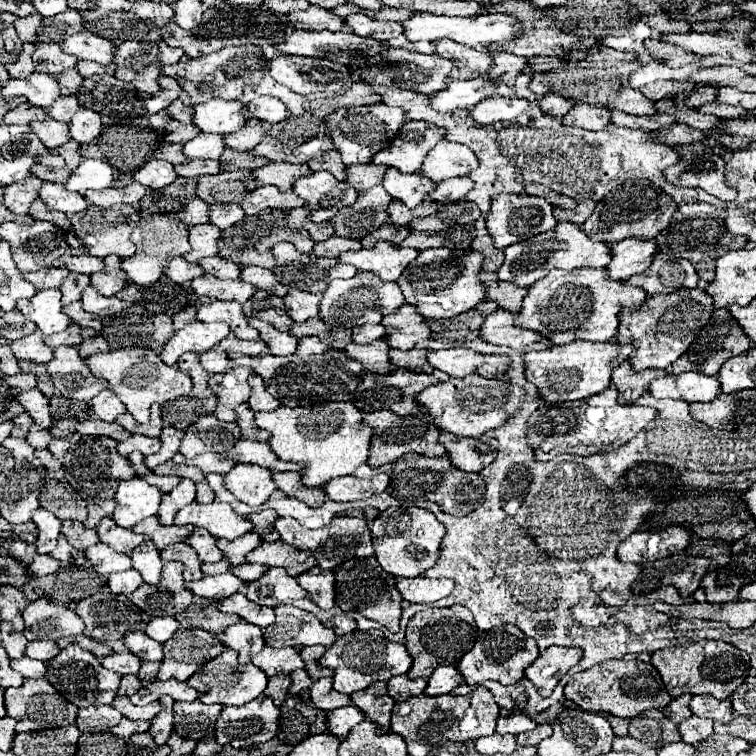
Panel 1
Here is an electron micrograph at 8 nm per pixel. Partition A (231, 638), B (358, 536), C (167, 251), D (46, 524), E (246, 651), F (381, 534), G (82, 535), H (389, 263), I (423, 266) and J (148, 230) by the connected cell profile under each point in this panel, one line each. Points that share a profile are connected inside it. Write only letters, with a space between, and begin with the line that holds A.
A E
B
C J
D
F
G
H
I

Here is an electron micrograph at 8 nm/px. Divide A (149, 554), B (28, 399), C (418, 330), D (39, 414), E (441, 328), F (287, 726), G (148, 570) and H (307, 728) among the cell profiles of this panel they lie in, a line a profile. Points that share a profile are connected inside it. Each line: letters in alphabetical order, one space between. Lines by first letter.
A G
B D
C
E
F H

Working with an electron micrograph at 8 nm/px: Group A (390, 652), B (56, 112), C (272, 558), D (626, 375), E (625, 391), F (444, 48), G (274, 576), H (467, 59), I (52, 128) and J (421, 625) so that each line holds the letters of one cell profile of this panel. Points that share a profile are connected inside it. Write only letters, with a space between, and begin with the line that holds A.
A
B
C
D E
F H
G
I
J

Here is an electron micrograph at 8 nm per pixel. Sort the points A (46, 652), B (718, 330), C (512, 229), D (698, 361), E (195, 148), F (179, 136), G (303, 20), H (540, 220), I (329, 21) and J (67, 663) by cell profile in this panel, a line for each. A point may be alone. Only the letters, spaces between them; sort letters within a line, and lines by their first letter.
A
B D
C H
E
F
G I
J

